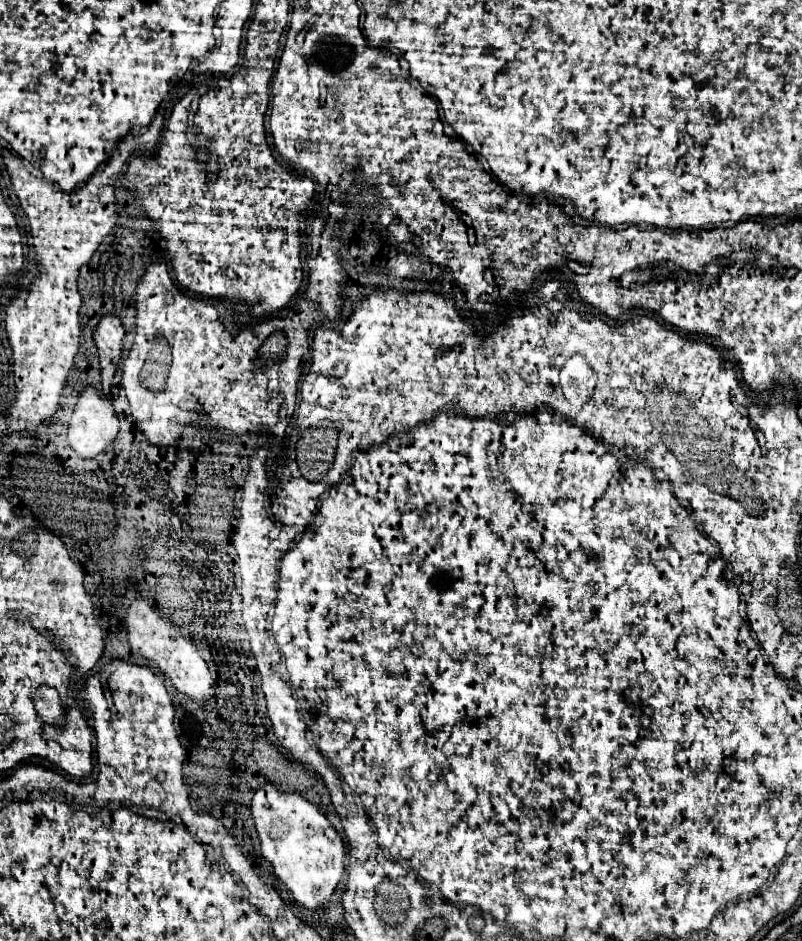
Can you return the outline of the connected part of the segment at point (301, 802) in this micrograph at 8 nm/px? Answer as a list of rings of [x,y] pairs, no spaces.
[[[263,784],[255,790],[251,816],[263,856],[273,864],[277,878],[293,892],[295,900],[311,910],[329,902],[345,872],[343,840],[331,822],[301,794],[283,792],[273,784]]]

